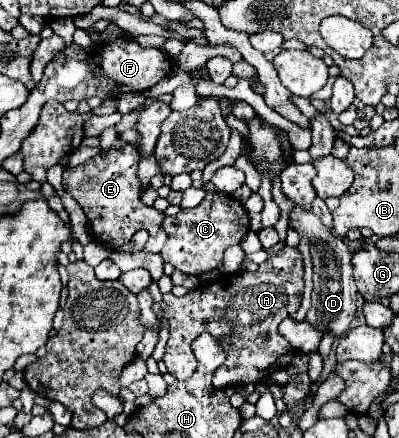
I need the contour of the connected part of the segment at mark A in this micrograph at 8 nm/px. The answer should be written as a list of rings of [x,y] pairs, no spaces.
[[[298,247],[280,249],[278,253],[268,257],[254,273],[246,271],[228,275],[228,281],[216,279],[208,285],[200,285],[184,297],[166,293],[164,317],[168,319],[170,339],[166,345],[164,363],[168,367],[168,373],[172,373],[178,381],[192,377],[196,361],[190,343],[202,331],[214,333],[228,355],[226,363],[220,365],[220,369],[216,369],[214,373],[214,385],[218,389],[258,383],[270,377],[274,371],[284,369],[292,361],[296,351],[284,337],[278,335],[278,325],[286,317],[294,315],[294,311],[300,307],[302,293],[304,261]]]

